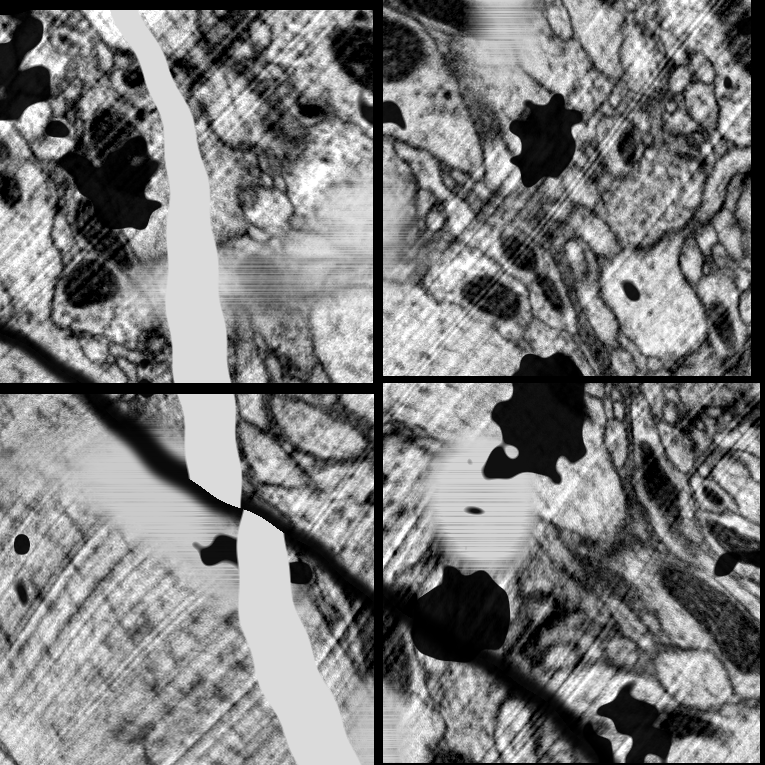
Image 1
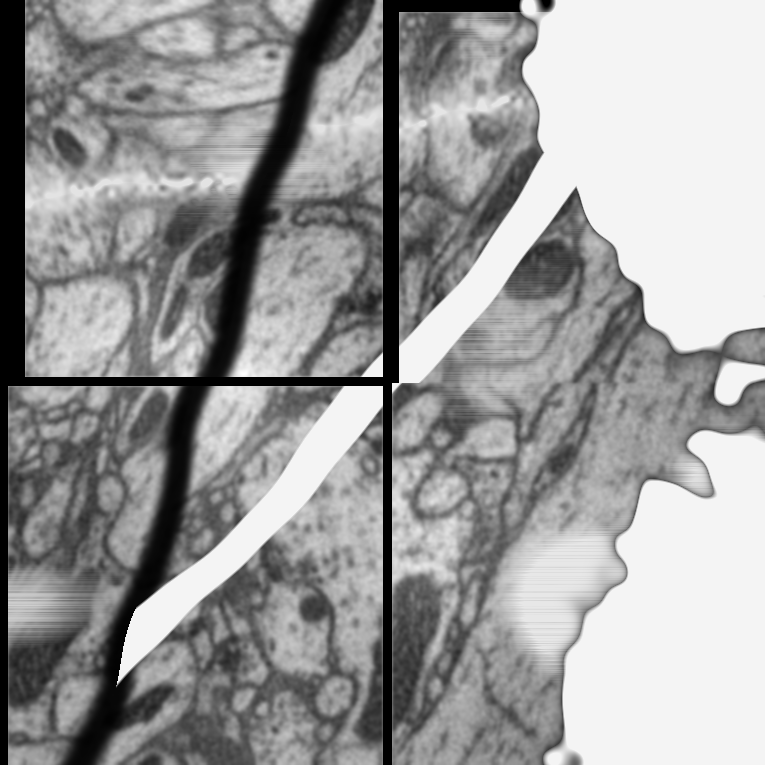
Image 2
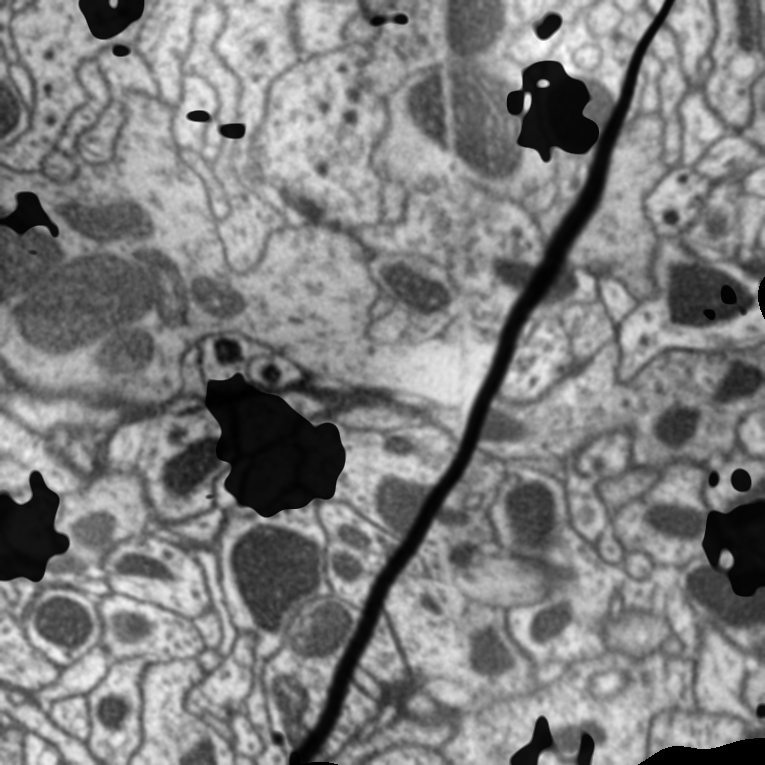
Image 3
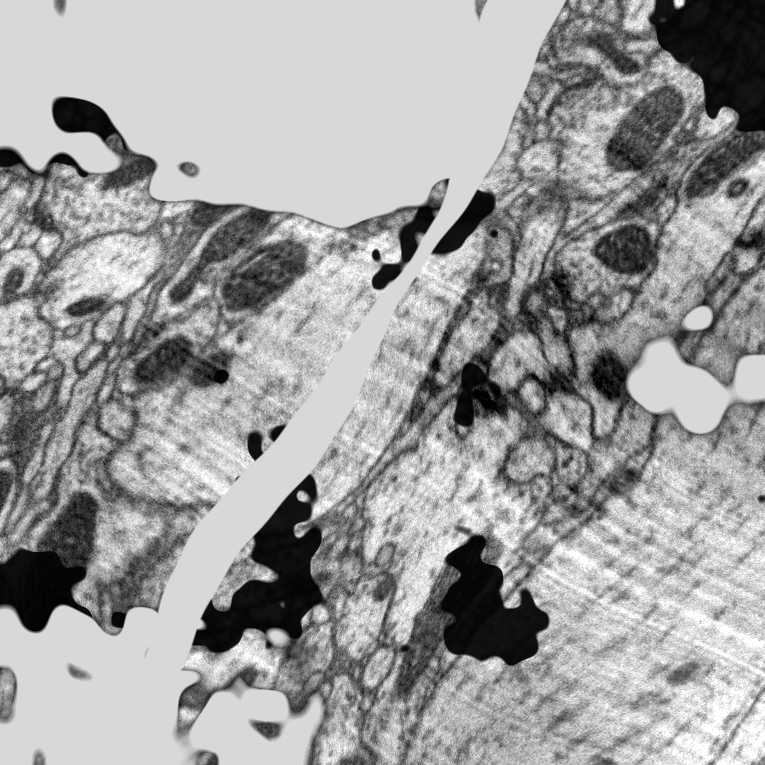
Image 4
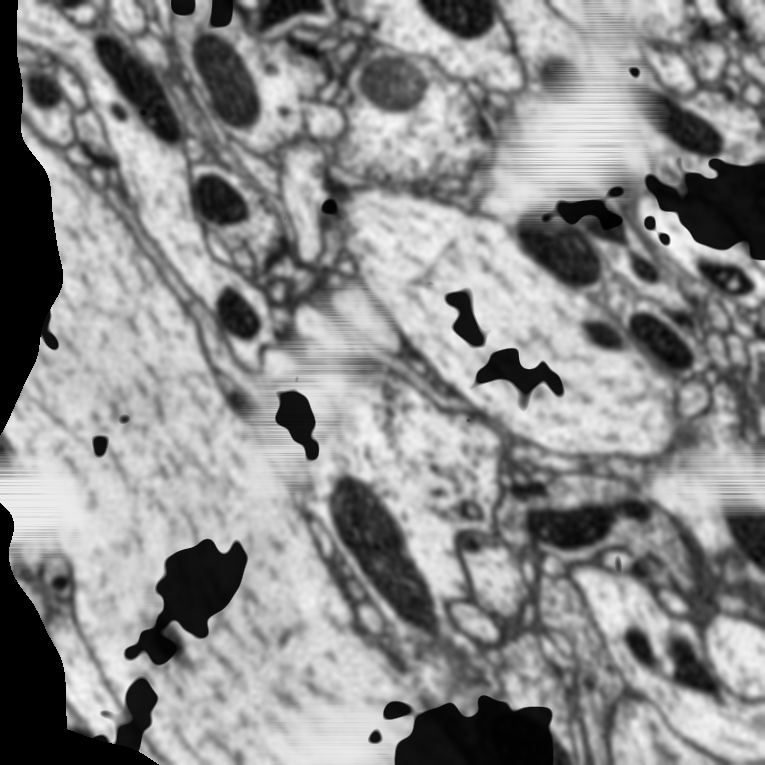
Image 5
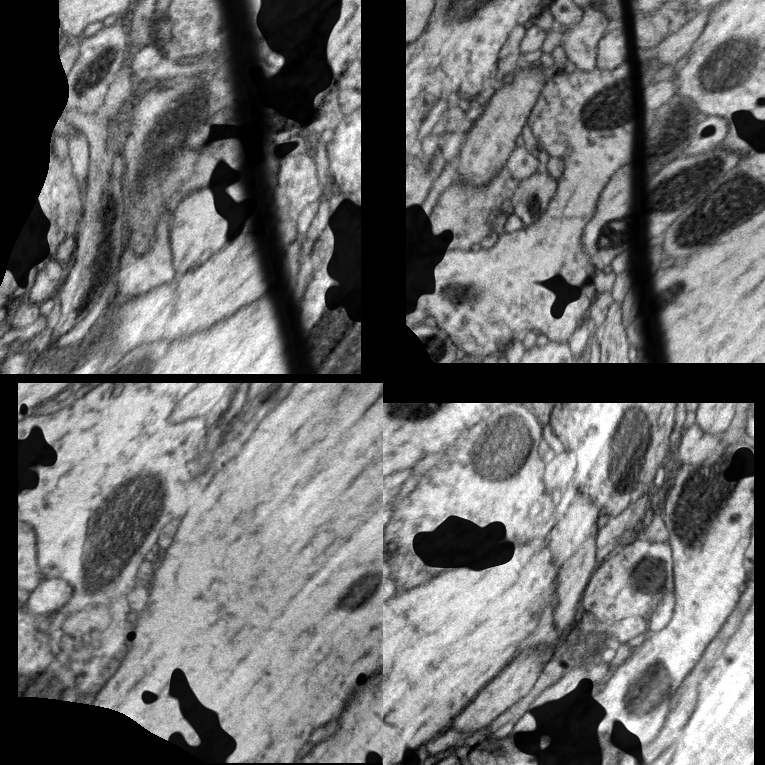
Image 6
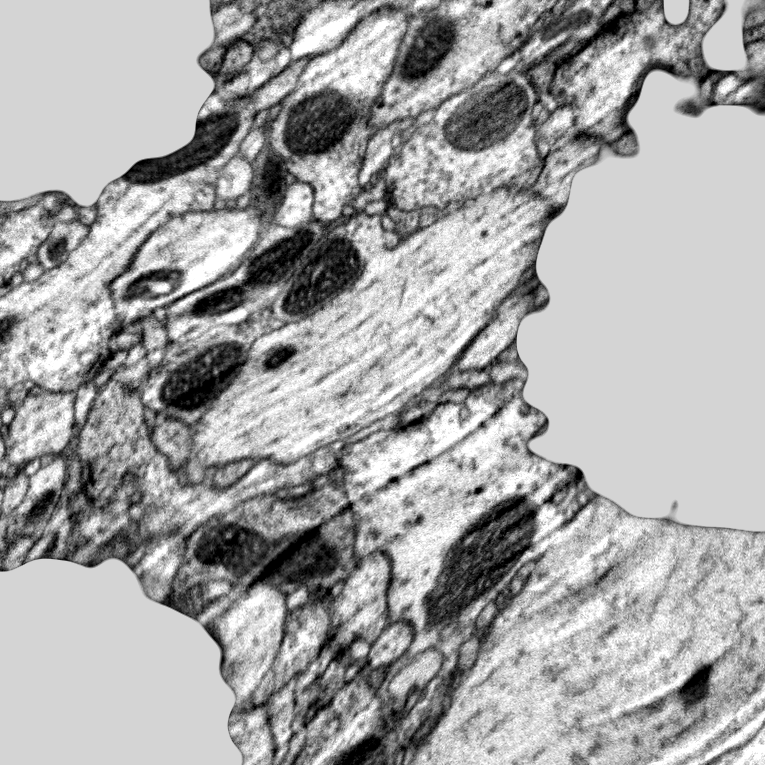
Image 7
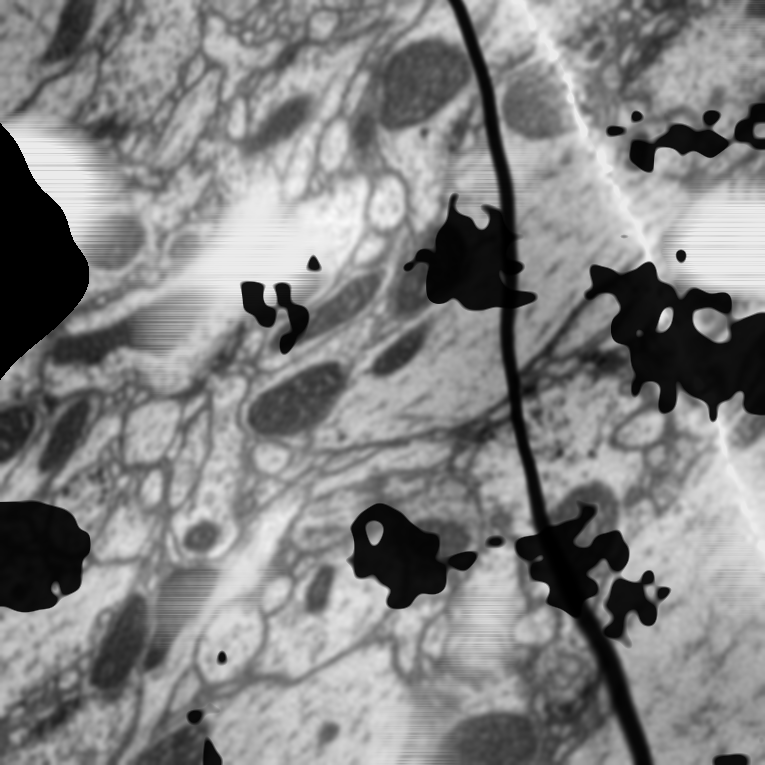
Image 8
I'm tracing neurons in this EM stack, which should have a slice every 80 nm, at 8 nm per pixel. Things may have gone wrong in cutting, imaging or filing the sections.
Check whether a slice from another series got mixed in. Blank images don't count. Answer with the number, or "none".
3

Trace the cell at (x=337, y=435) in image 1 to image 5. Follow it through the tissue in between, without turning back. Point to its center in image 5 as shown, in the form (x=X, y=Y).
(x=353, y=303)

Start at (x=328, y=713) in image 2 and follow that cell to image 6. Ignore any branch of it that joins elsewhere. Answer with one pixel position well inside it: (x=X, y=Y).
(x=54, y=592)

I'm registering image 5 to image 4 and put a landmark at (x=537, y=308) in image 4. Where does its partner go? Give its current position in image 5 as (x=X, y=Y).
(x=301, y=288)

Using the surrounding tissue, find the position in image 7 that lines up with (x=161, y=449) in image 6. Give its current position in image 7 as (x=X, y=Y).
(x=520, y=483)

